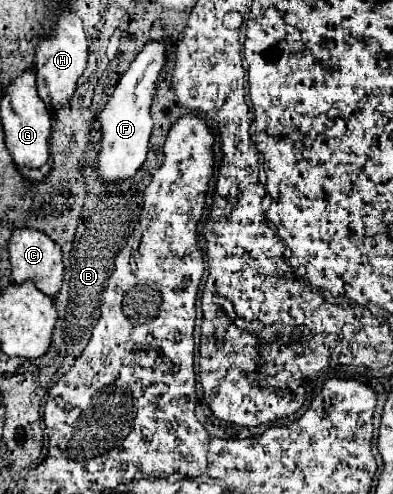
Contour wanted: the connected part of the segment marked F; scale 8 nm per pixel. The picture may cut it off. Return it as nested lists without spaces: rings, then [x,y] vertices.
[[[151,41],[147,43],[141,53],[133,59],[129,69],[121,75],[119,85],[109,99],[109,103],[101,111],[101,143],[99,143],[99,177],[103,181],[121,181],[131,177],[145,161],[149,151],[149,137],[153,129],[151,119],[151,103],[157,93],[157,79],[161,77],[167,63],[167,47],[165,41]]]

